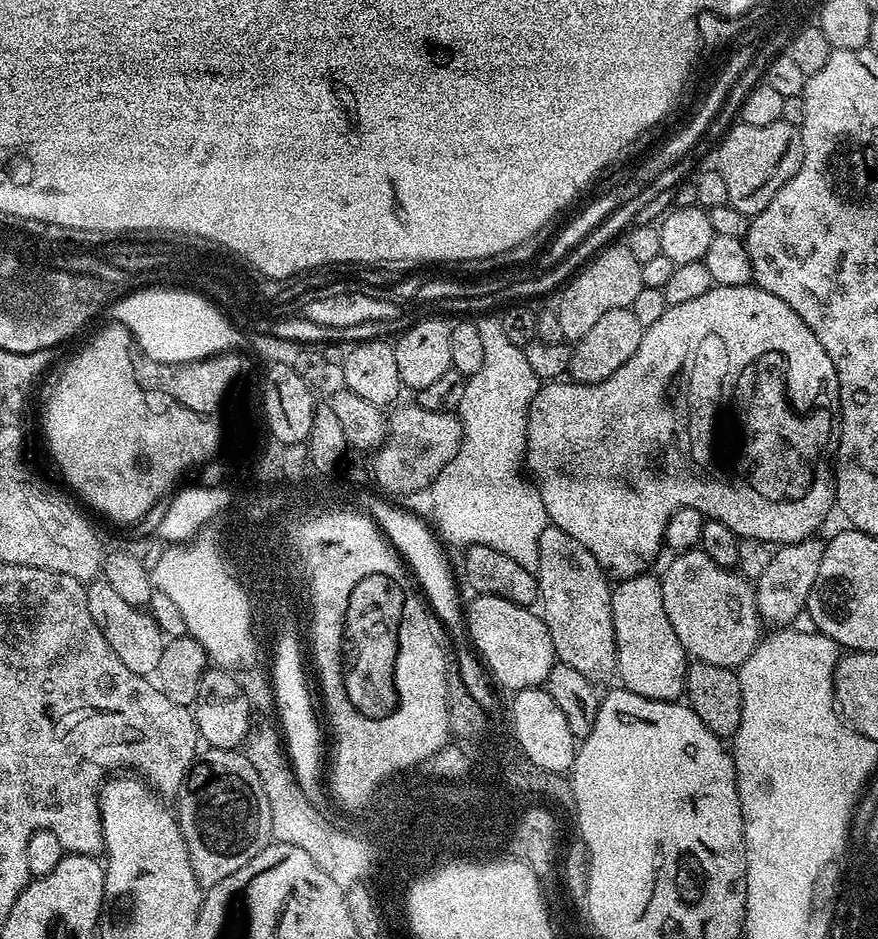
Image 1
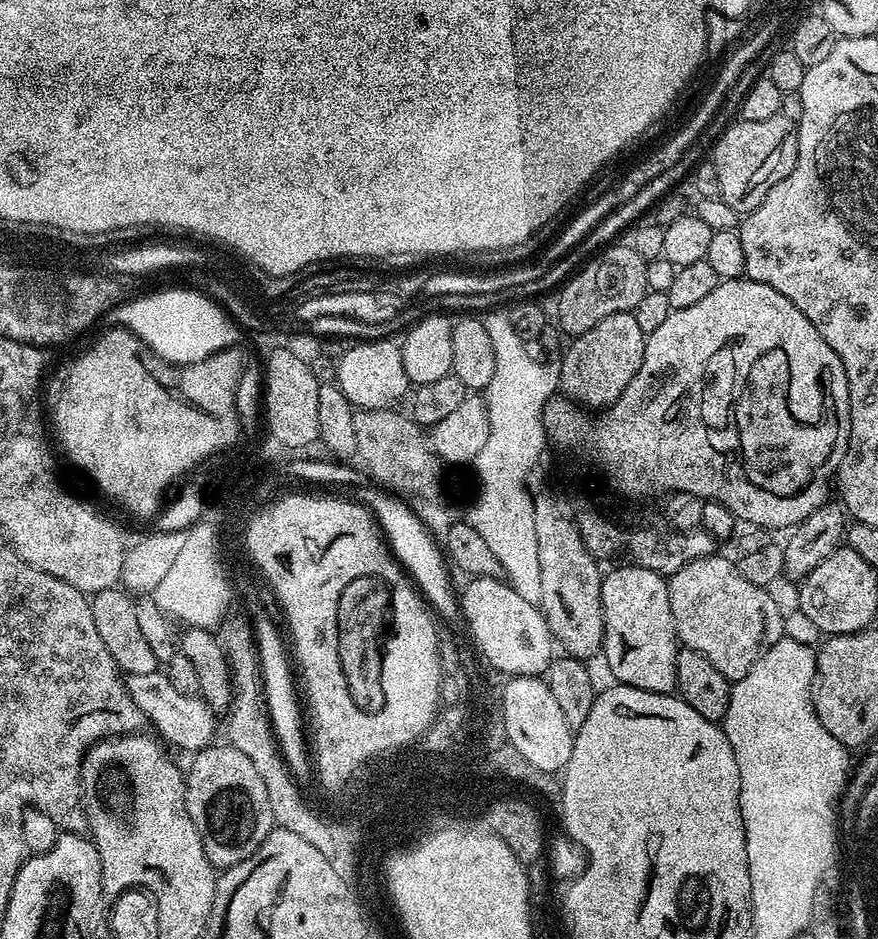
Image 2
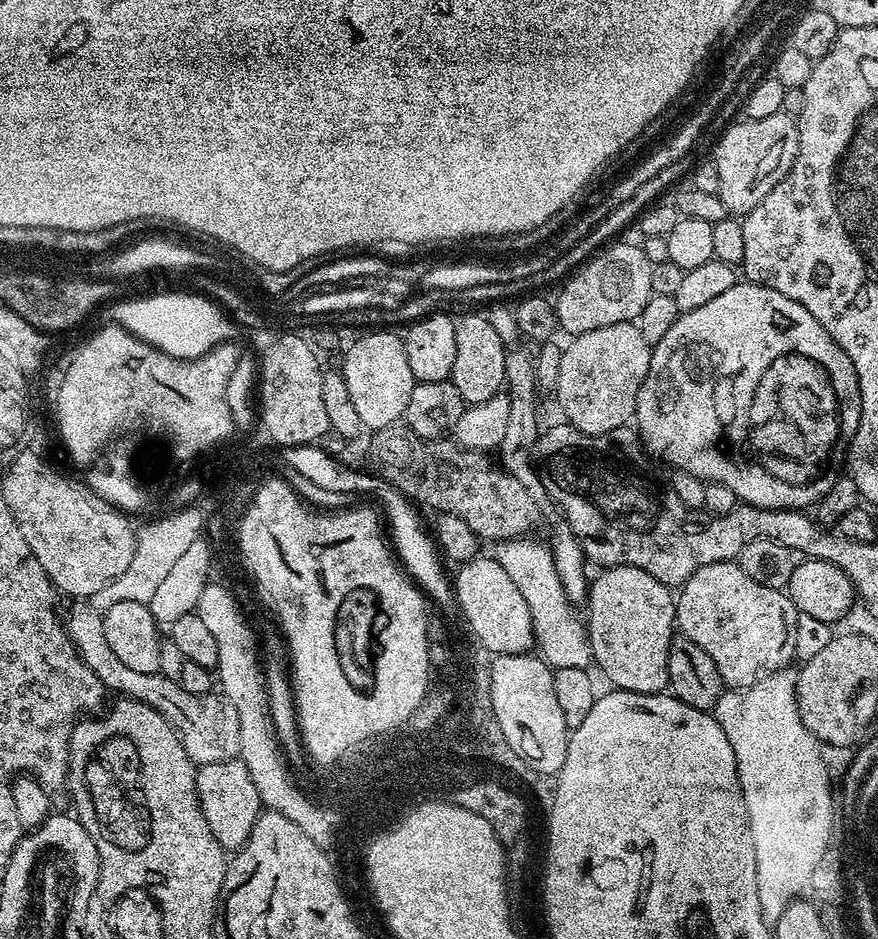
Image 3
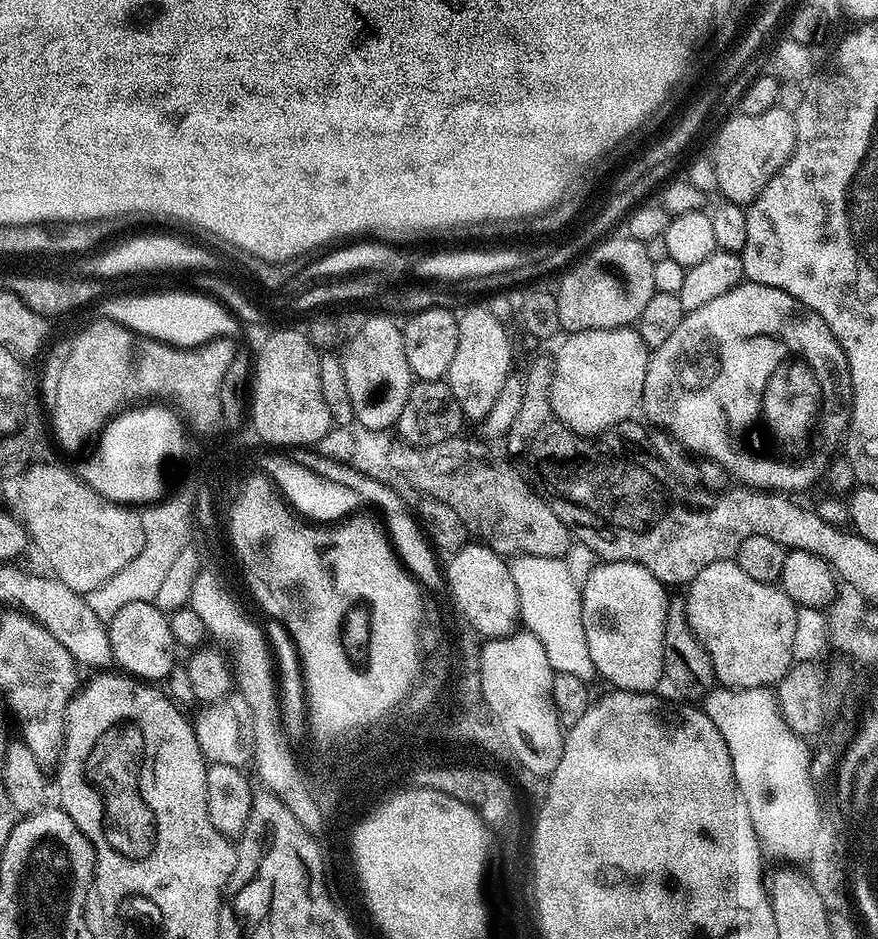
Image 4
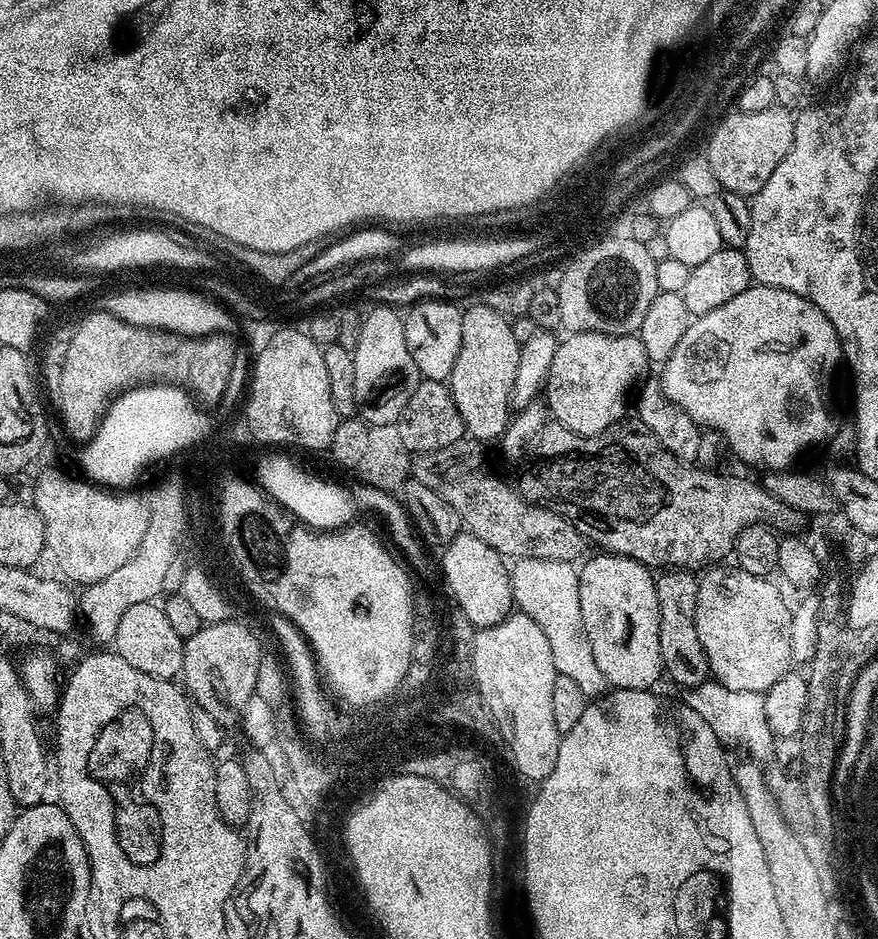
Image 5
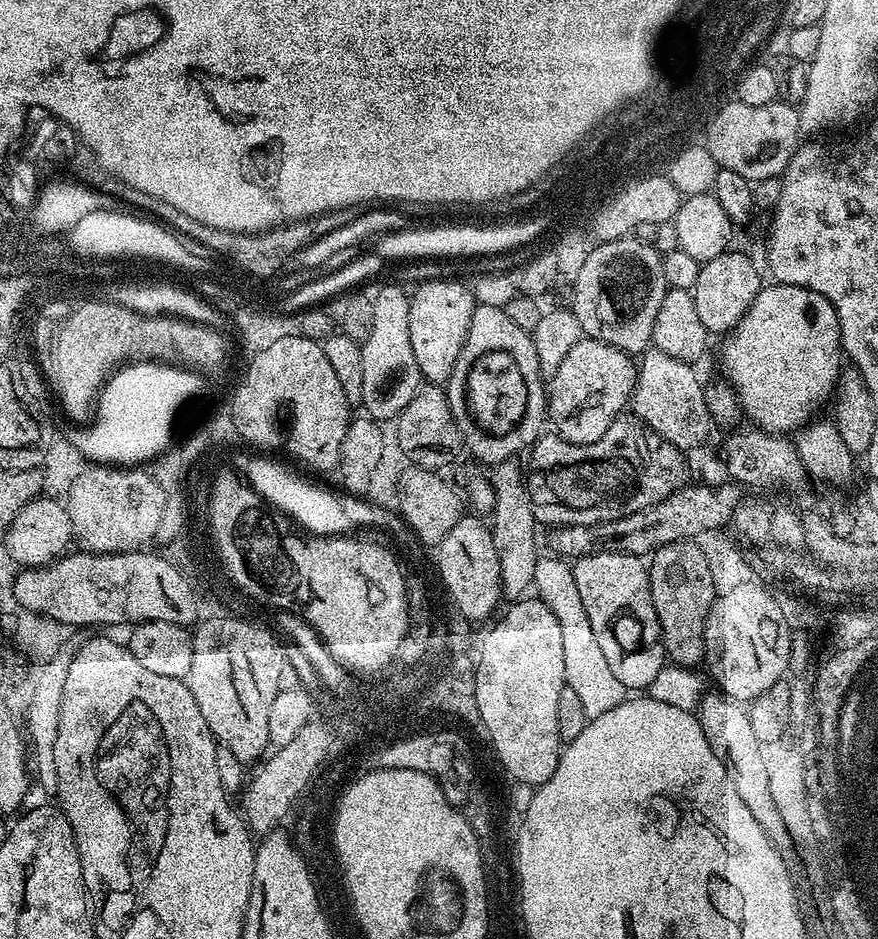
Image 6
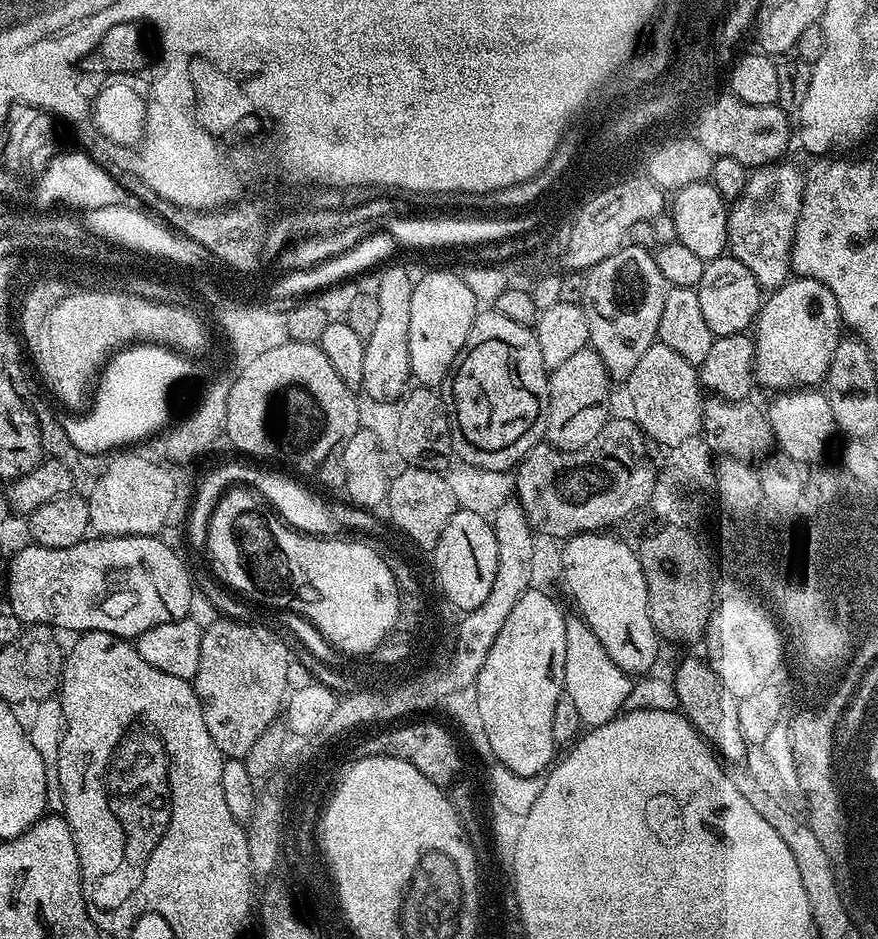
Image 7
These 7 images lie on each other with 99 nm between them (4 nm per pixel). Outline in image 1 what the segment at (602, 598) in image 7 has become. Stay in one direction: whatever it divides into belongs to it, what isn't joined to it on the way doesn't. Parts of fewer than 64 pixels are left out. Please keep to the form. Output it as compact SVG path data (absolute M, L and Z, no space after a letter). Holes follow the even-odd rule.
M641 574L621 579L617 584L611 593L619 683L642 698L679 701L684 696L690 657L682 642L678 642L670 618L666 618L659 579L652 574Z

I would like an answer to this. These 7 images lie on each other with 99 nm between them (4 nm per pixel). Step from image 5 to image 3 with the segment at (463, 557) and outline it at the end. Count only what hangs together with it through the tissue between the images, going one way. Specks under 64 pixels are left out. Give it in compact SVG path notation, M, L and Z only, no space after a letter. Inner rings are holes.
M477 555L476 559L468 560L459 565L457 576L454 576L454 600L464 611L464 620L468 623L467 630L473 637L482 640L482 646L496 656L531 653L534 648L532 635L532 619L530 606L514 586L514 581L506 570L491 555Z

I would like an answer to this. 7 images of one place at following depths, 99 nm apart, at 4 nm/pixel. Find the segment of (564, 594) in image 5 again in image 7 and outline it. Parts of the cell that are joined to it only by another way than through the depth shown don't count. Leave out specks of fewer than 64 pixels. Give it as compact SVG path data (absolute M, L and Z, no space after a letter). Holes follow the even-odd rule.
M580 618L568 620L566 626L566 666L564 667L564 695L574 701L581 725L589 729L610 722L625 711L624 703L630 698L634 680L622 671L606 654L602 642L594 638L590 626Z

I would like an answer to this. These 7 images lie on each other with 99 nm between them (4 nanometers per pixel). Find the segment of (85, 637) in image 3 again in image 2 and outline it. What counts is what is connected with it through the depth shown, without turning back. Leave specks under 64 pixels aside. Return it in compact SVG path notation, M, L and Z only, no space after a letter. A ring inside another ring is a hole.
M157 670L150 674L134 674L125 677L127 692L134 704L142 710L145 719L154 724L161 736L178 748L188 752L200 751L215 739L217 715L199 695L181 694L171 685L167 673Z

